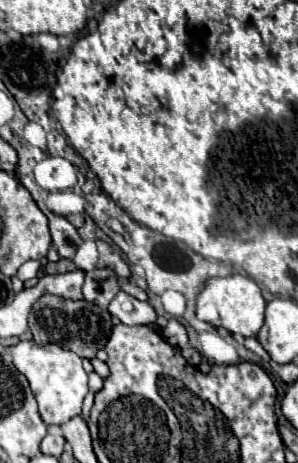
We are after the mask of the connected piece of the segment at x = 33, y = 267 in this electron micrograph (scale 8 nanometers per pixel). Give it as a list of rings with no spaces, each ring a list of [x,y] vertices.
[[[29,260],[19,268],[16,276],[24,282],[36,277],[40,268],[41,264],[39,261]]]

